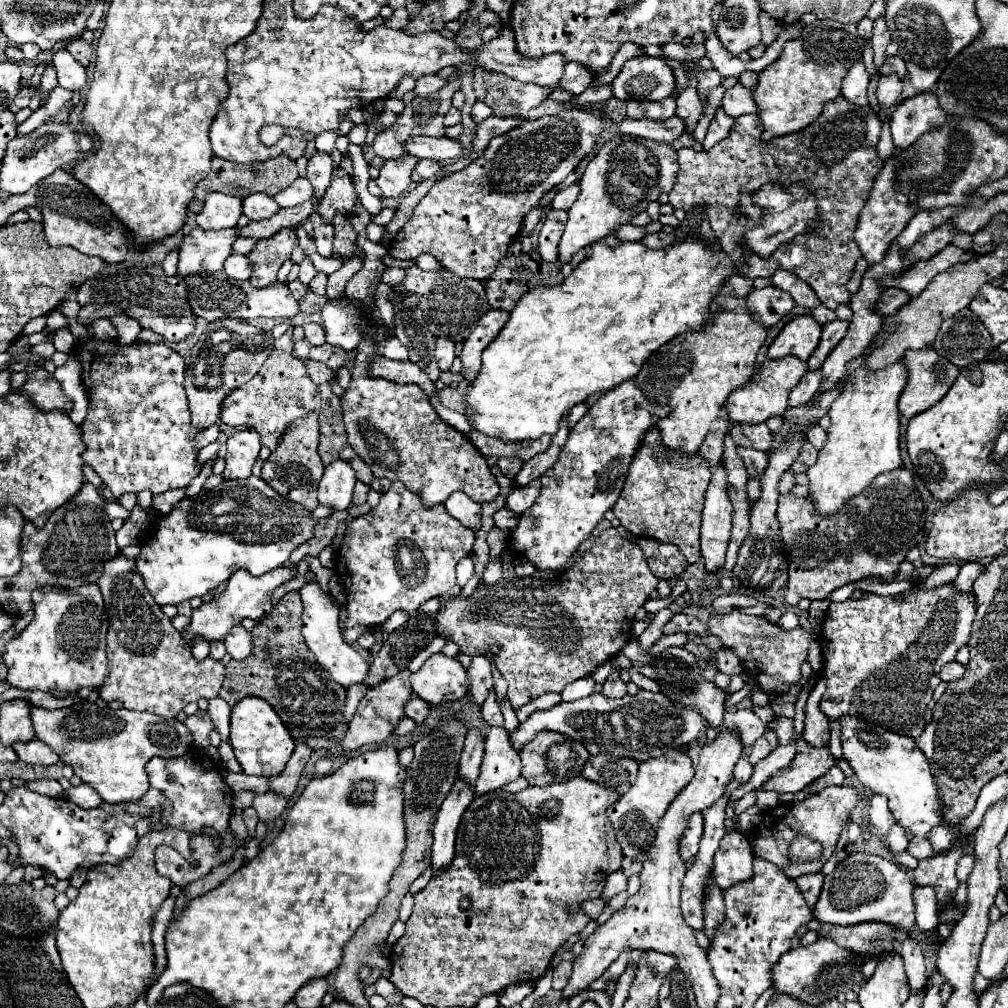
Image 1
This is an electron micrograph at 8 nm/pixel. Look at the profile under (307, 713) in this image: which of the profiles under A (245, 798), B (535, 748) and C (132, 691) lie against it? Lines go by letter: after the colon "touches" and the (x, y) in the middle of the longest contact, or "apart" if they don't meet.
A: apart
B: apart
C: touches (223, 680)

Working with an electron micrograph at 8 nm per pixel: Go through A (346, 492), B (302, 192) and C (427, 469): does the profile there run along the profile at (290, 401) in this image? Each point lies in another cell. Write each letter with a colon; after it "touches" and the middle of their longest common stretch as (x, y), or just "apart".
A: touches (346, 462)
B: apart
C: touches (348, 441)

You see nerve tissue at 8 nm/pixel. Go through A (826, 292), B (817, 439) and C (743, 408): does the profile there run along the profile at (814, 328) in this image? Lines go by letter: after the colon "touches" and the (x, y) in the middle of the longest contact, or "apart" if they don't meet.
A: apart
B: apart
C: touches (788, 356)

